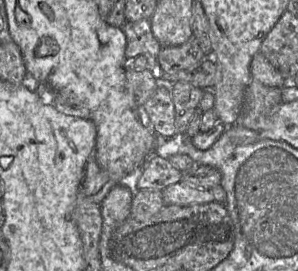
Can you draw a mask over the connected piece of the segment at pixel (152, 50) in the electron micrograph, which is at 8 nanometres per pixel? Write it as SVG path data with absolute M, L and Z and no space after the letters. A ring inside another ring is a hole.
M150 19L126 21L122 30L127 39L125 50L127 64L139 55L157 59L163 46L152 33Z

